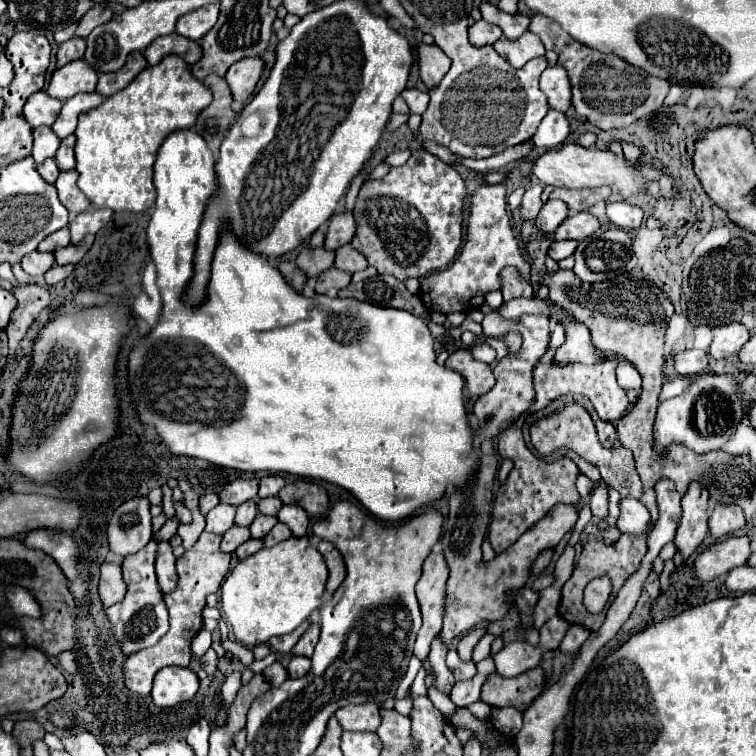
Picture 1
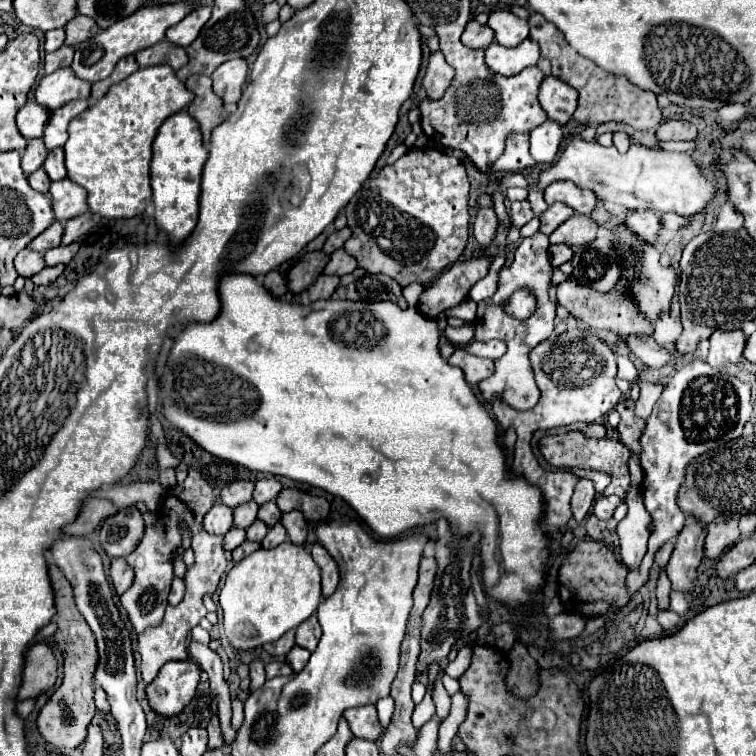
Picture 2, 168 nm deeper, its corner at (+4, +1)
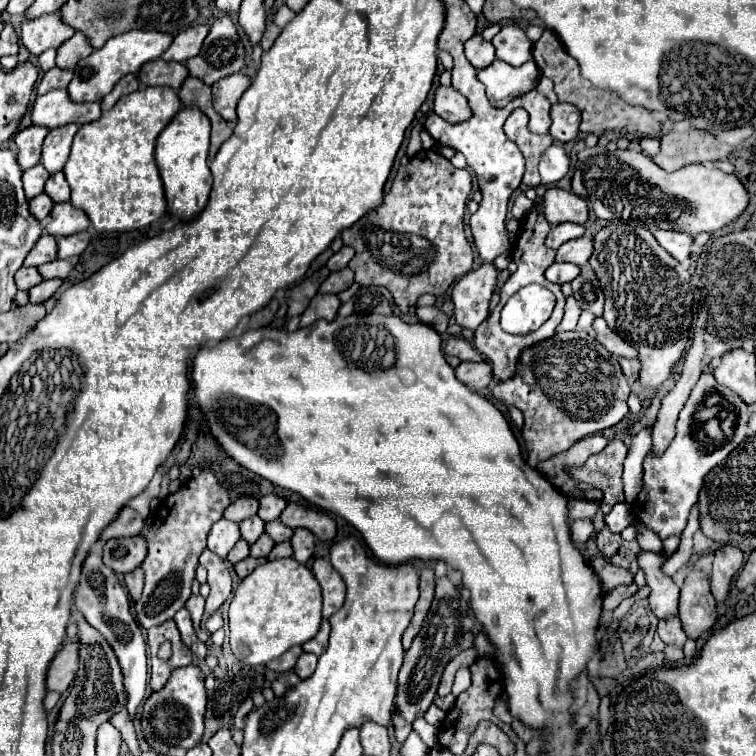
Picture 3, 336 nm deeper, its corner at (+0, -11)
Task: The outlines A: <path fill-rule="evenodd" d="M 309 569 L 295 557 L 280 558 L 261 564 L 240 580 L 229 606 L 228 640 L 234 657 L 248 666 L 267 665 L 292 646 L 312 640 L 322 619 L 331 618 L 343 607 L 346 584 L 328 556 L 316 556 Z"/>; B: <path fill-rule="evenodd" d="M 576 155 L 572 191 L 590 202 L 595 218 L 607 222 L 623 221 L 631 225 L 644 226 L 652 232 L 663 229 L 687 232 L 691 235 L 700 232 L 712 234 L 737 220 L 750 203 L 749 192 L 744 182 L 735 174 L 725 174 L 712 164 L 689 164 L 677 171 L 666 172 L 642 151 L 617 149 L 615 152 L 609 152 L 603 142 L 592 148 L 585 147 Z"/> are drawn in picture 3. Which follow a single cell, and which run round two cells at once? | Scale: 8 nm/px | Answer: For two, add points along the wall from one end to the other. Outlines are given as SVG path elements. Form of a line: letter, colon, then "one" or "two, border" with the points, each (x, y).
A: two, border (310, 569), (321, 591), (322, 618)
B: one

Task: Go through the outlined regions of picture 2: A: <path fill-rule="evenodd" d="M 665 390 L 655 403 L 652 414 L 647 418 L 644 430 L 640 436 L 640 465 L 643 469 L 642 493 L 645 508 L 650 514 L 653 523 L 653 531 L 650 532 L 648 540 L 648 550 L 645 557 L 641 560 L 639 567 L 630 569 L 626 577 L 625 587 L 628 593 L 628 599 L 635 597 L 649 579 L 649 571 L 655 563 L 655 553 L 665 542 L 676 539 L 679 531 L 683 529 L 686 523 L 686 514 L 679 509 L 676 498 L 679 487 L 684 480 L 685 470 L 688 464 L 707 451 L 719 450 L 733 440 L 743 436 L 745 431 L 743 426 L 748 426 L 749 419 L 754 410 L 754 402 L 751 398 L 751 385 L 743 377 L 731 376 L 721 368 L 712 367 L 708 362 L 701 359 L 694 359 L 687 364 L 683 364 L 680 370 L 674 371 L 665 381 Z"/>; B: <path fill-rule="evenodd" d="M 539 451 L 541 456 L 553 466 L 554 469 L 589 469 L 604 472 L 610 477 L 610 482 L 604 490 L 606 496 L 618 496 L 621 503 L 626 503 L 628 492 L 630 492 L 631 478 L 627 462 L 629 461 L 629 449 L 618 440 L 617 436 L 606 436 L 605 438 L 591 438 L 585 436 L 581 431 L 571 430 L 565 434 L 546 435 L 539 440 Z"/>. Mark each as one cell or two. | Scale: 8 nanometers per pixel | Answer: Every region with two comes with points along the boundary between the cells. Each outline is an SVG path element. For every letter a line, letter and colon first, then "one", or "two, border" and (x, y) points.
A: one
B: one

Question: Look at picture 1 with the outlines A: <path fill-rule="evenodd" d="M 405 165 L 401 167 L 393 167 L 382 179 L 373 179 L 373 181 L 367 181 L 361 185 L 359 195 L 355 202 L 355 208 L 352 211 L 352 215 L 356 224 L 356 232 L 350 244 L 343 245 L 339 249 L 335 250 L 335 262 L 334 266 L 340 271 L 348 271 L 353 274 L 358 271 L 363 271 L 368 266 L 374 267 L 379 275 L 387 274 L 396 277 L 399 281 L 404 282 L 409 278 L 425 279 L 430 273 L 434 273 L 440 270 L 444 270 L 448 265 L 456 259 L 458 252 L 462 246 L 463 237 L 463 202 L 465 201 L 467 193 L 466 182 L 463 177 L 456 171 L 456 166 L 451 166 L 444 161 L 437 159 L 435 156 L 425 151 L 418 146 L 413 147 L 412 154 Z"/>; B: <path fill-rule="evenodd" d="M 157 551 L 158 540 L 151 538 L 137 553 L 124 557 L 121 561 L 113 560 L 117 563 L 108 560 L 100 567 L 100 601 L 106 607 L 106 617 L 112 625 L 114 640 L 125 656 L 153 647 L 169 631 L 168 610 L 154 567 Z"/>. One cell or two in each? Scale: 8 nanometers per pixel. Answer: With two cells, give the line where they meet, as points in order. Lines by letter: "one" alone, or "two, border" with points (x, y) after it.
A: two, border (349, 244), (362, 254), (368, 265)
B: two, border (121, 561), (121, 571), (126, 591), (121, 600), (106, 608)

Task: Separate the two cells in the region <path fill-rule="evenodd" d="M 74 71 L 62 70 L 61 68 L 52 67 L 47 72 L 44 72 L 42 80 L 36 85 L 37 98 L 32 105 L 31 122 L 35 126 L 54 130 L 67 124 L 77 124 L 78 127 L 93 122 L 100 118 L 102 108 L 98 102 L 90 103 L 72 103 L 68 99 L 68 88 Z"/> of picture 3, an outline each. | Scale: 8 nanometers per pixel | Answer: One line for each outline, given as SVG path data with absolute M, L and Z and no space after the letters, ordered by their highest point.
M50 68L47 72L44 72L42 80L36 85L37 95L41 96L55 89L67 89L73 78L73 73L72 70Z
M55 89L37 95L32 105L31 122L35 126L54 130L67 124L78 127L100 118L102 108L98 102L72 103L66 89Z

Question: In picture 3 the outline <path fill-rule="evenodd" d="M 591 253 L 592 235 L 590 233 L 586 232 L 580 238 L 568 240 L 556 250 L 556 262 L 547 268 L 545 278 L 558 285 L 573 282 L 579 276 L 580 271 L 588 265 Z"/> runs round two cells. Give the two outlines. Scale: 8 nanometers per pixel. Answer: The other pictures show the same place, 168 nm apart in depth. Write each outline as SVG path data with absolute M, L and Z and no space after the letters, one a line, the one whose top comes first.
M587 233L580 238L568 240L556 250L555 260L559 263L575 264L580 270L588 265L592 253L592 235Z
M556 261L554 264L551 264L550 268L547 268L544 275L549 282L563 285L565 282L573 282L579 276L580 271L580 268L576 267L575 264L559 263Z

